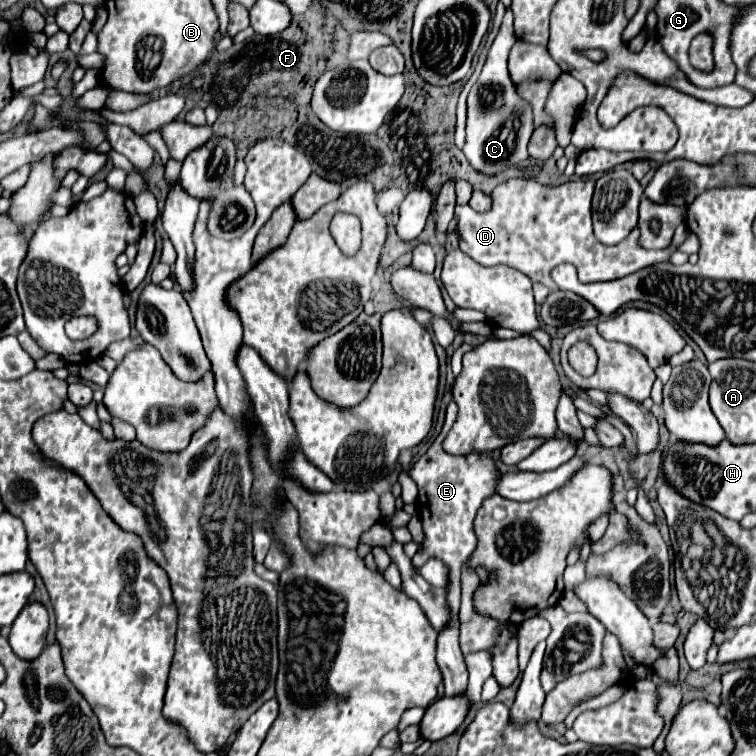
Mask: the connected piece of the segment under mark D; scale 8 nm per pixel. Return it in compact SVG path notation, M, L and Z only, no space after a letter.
M510 178L492 192L492 208L476 214L468 204L456 206L456 230L460 234L460 250L482 266L510 266L526 274L532 282L542 282L550 290L558 290L550 282L550 270L562 262L578 268L580 282L616 280L638 272L656 262L666 262L678 244L688 236L686 224L676 228L674 244L662 252L638 248L638 228L634 228L622 244L604 246L596 242L592 232L590 200L594 192L592 180L574 180L560 186L544 186L532 178Z

